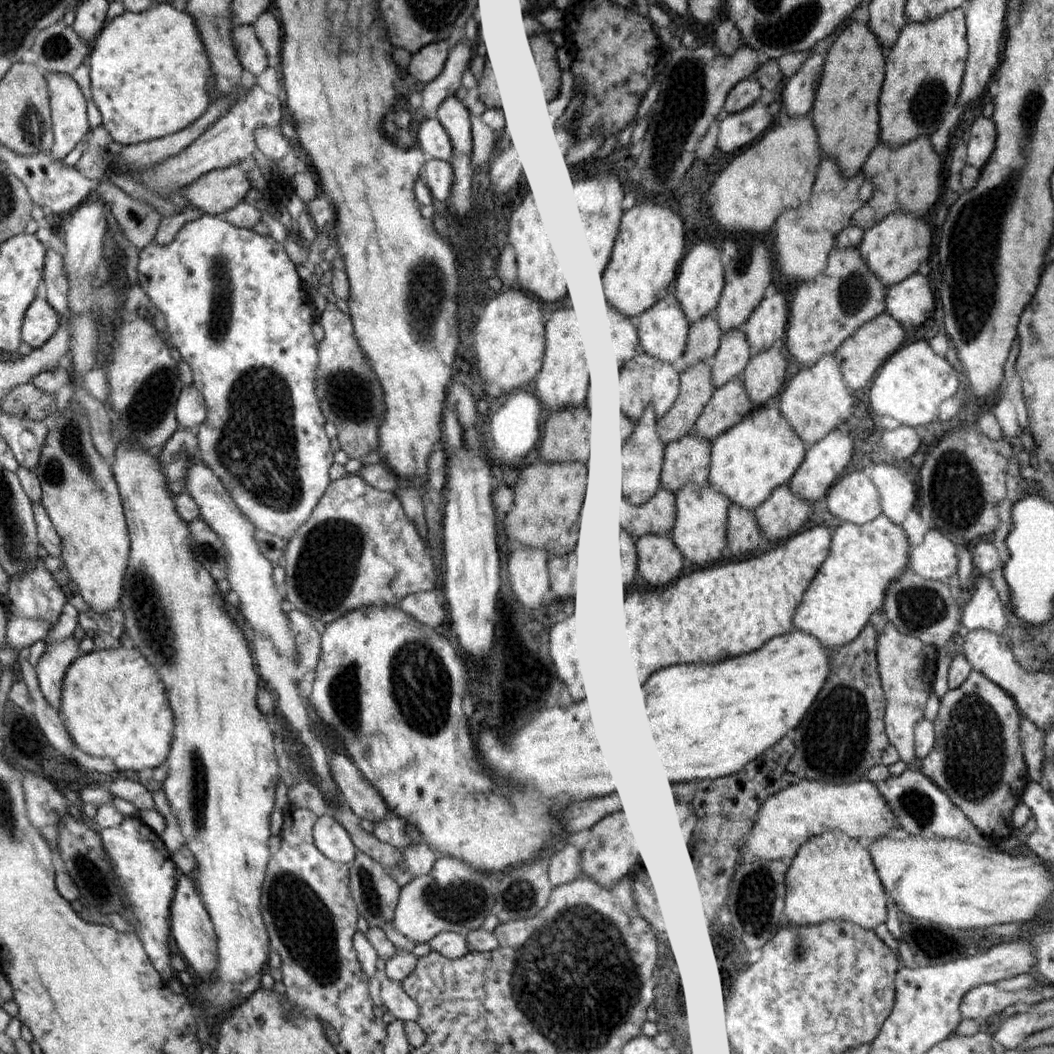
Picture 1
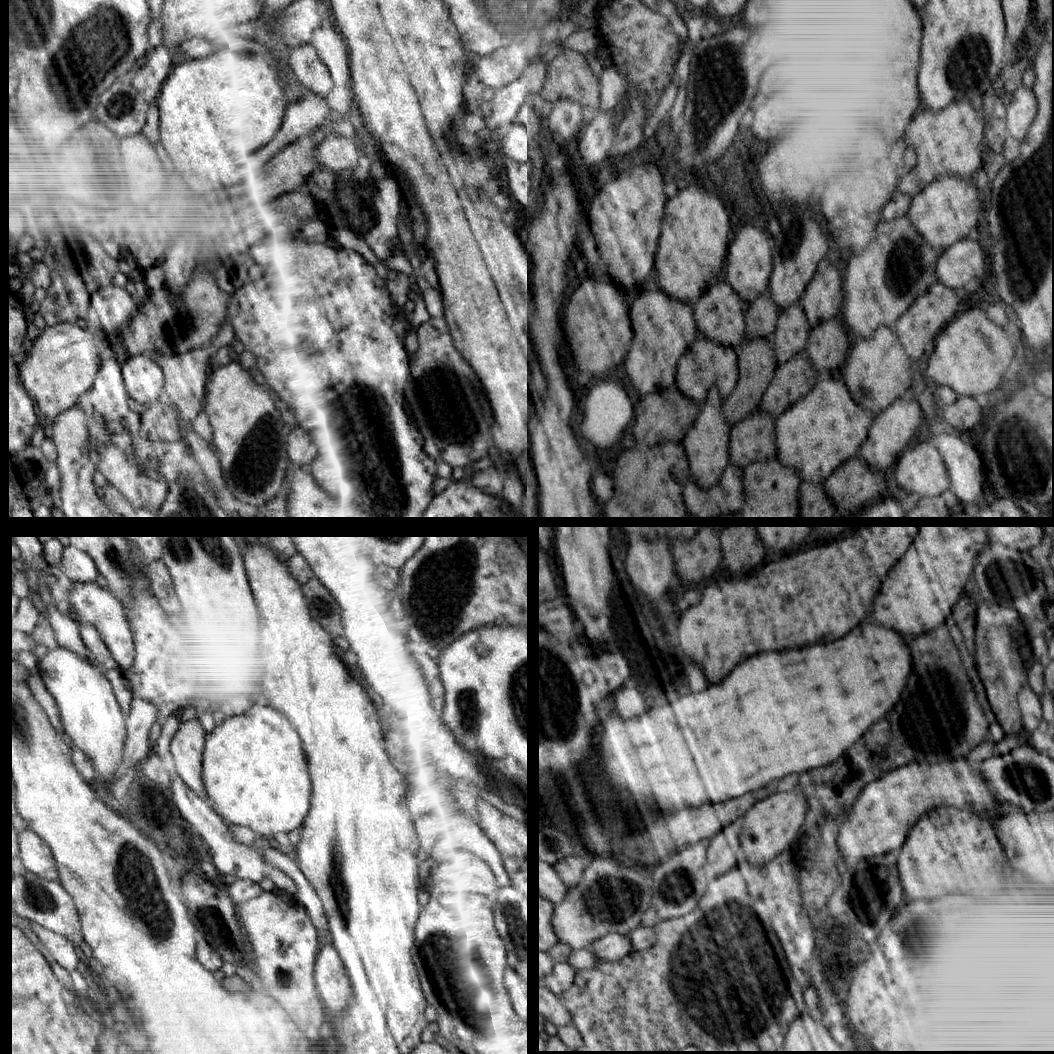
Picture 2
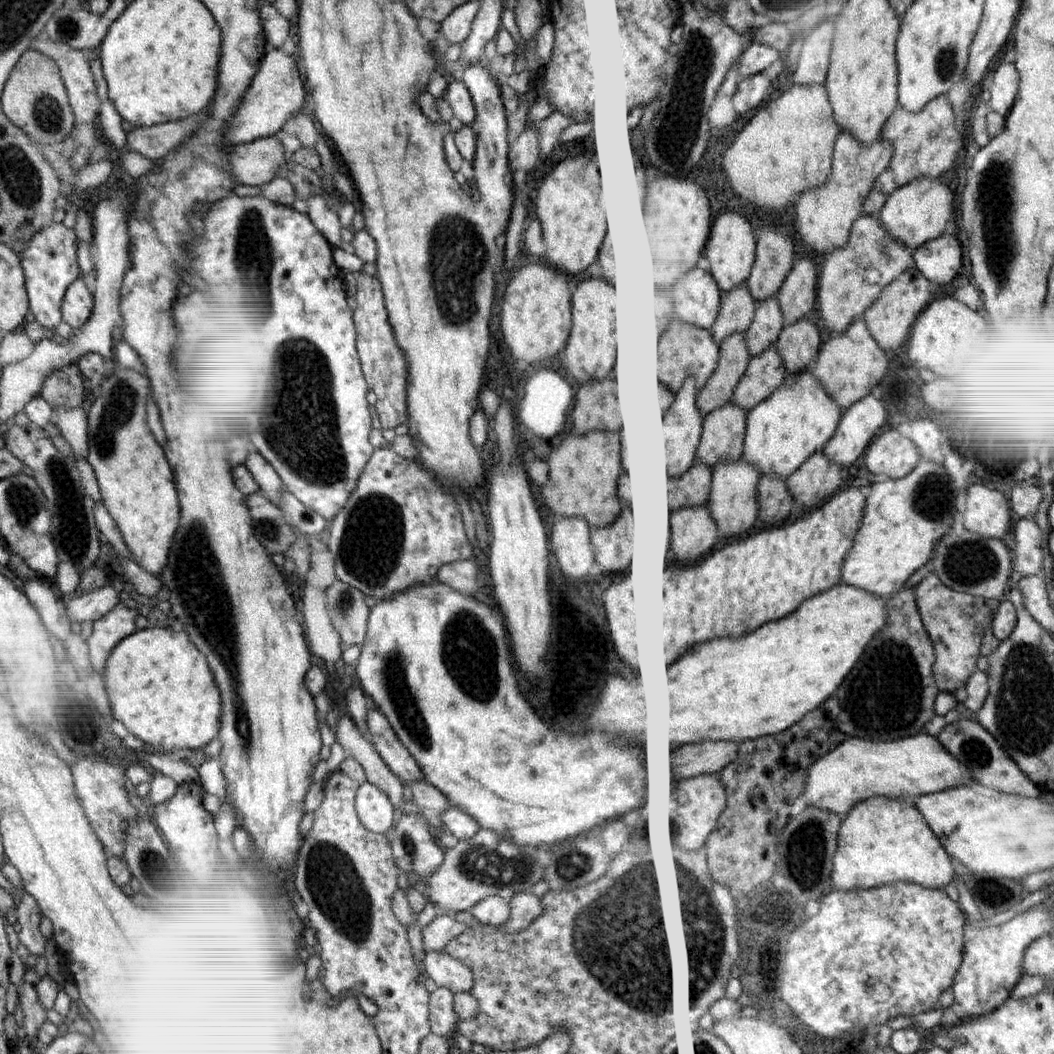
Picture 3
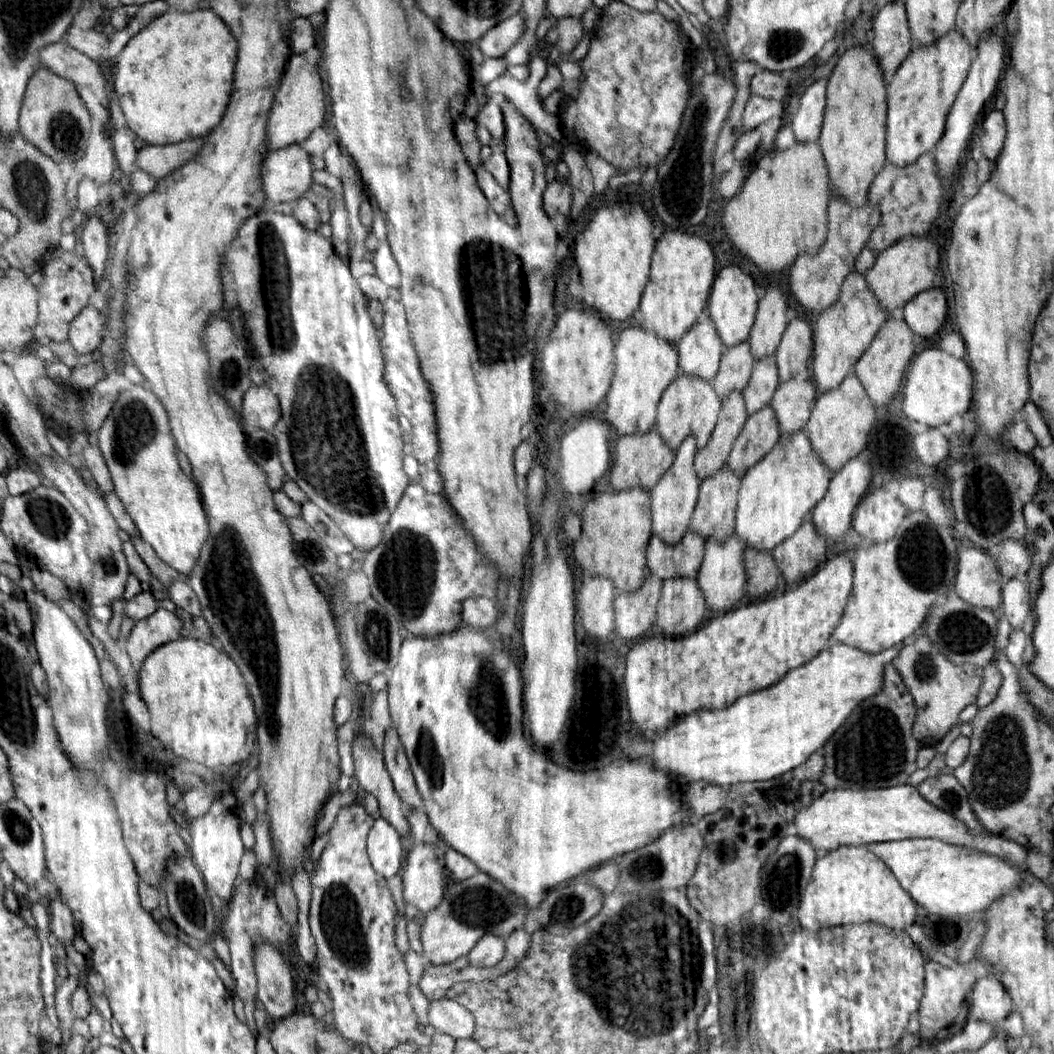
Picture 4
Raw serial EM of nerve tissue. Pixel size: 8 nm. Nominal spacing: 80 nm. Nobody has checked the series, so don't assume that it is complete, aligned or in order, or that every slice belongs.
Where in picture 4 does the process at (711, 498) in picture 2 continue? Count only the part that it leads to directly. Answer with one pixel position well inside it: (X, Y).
(684, 561)

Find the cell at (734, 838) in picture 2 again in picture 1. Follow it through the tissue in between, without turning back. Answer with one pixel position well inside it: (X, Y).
(564, 866)

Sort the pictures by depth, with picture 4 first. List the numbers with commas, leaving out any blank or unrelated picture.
4, 3, 1, 2

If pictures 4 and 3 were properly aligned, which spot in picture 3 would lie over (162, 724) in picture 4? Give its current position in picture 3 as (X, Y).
(122, 716)

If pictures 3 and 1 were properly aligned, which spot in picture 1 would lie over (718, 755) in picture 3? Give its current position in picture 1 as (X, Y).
(682, 793)

